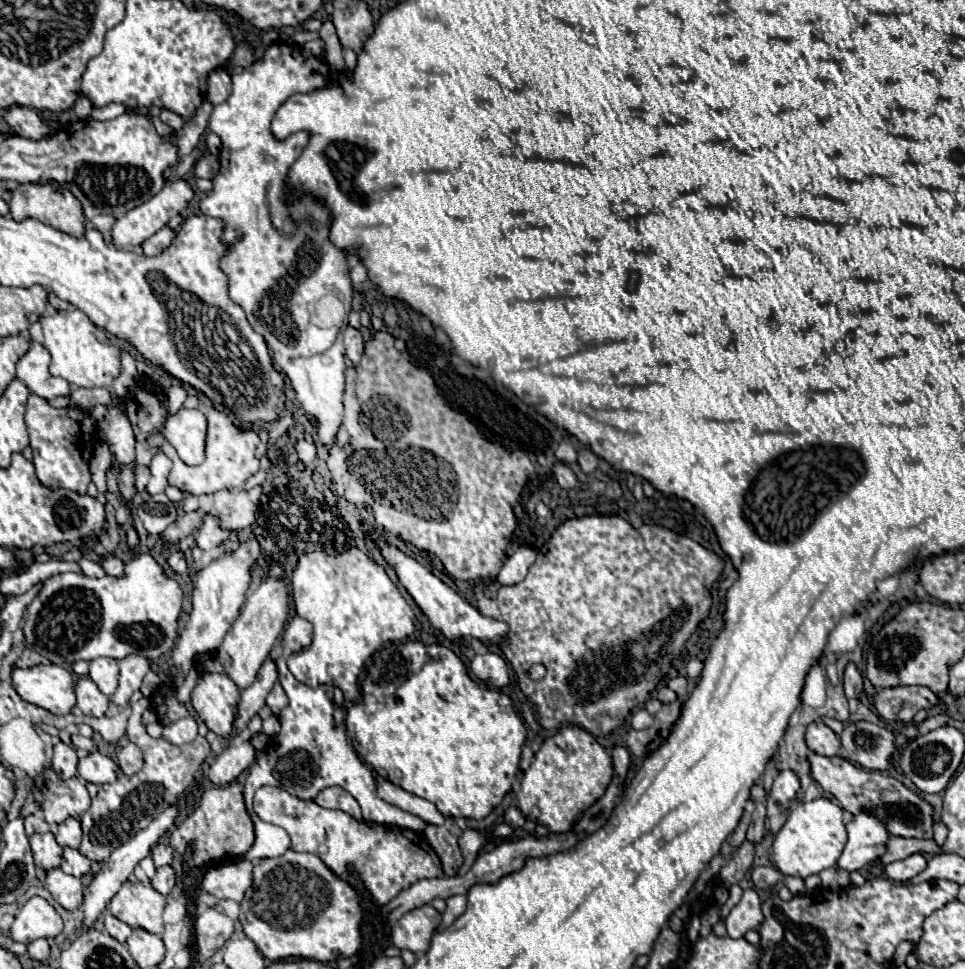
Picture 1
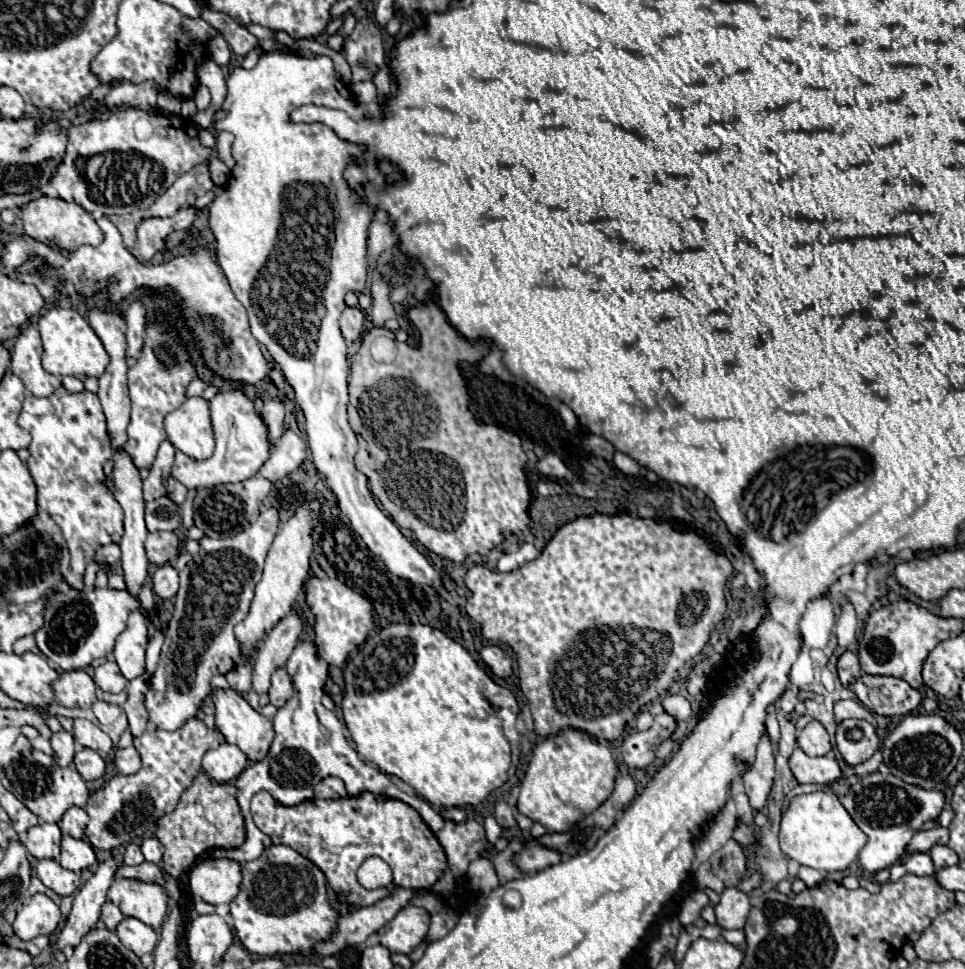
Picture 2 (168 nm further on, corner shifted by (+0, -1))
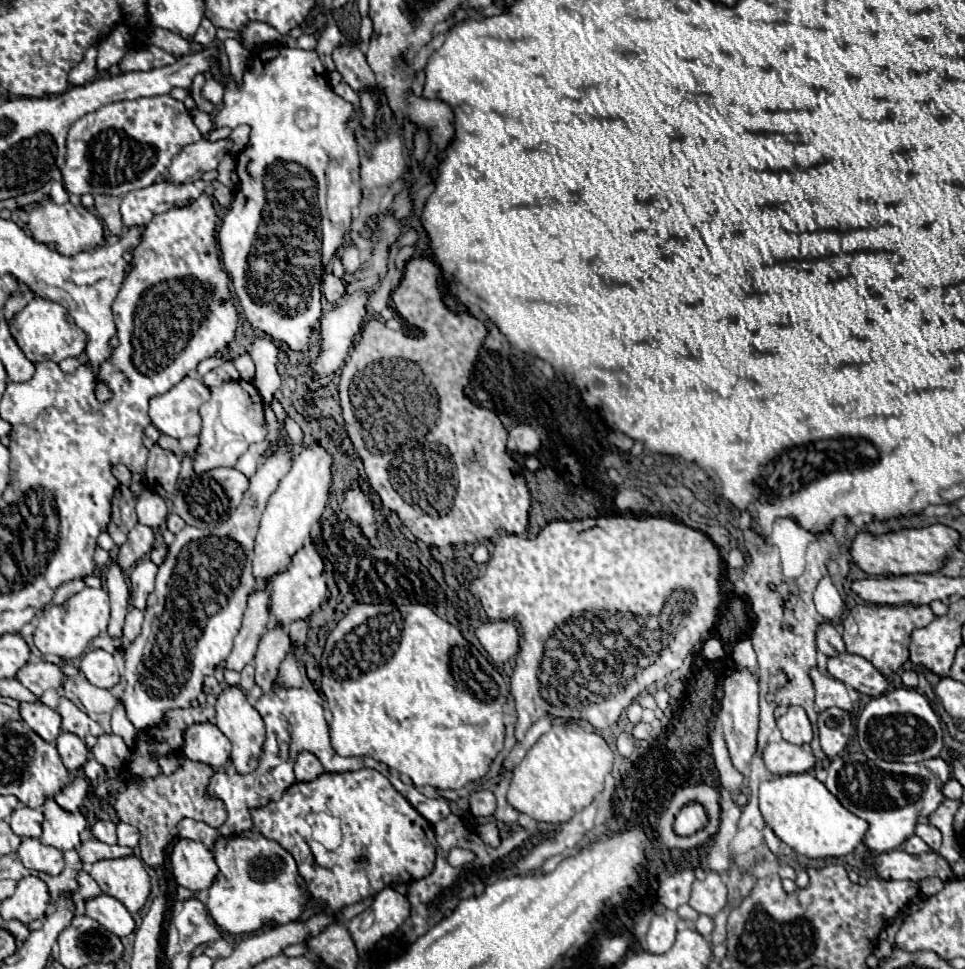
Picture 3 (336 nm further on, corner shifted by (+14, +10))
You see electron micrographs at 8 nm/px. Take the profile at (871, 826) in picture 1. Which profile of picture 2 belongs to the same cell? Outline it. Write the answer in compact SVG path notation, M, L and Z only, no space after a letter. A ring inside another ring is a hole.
M868 774L850 782L850 790L842 798L842 806L848 810L858 828L868 836L868 842L858 854L858 864L874 874L882 868L890 868L902 858L904 846L916 834L926 820L932 820L940 814L944 806L944 794L940 790L924 790L912 784L902 782L892 774Z

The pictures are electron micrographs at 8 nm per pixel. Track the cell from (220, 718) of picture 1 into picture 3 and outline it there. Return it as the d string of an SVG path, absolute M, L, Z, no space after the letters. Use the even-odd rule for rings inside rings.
M226 687L216 701L216 725L232 741L232 763L240 775L246 775L258 767L262 743L264 743L264 721L260 713L248 703L246 695L238 687Z

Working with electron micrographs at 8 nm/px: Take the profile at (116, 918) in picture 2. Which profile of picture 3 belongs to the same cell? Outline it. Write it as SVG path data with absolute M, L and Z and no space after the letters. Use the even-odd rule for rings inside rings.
M82 869L78 871L76 881L78 881L78 891L80 891L80 895L84 899L92 899L92 897L98 897L102 893L100 887L98 887L98 883L86 871L82 871Z

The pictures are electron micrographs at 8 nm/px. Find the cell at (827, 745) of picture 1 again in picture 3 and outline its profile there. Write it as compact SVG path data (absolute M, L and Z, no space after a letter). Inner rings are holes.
M788 707L786 715L778 719L778 729L788 743L808 745L812 741L812 725L802 707Z

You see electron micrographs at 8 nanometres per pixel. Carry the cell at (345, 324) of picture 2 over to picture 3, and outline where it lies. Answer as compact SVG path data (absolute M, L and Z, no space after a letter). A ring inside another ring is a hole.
M326 269L324 277L322 277L322 295L330 301L330 303L340 303L342 301L342 291L344 291L344 283L342 279L338 279L332 269Z

